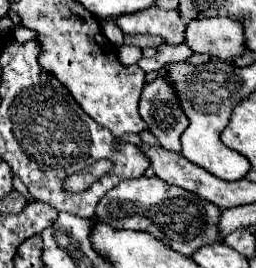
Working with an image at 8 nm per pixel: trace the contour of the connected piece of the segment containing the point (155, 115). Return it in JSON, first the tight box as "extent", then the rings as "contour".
{"extent":[139,75,189,151],"contour":[[[165,75],[147,83],[141,93],[139,113],[149,123],[151,133],[159,139],[161,147],[171,151],[181,151],[179,137],[187,129],[189,121],[181,109],[179,97]]]}

